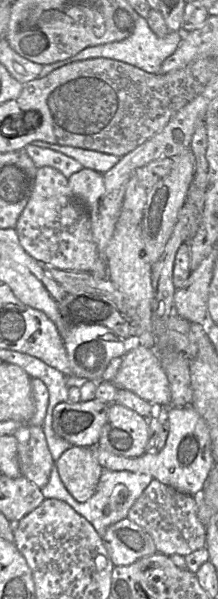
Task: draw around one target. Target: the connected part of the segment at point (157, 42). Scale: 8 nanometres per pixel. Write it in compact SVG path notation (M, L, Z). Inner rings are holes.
M141 16L136 21L135 30L128 38L107 44L90 46L78 54L68 58L67 64L91 58L109 58L131 64L141 70L152 74L162 74L161 65L163 61L172 55L182 40L183 33L168 32L165 37L158 37L149 27L146 19Z

